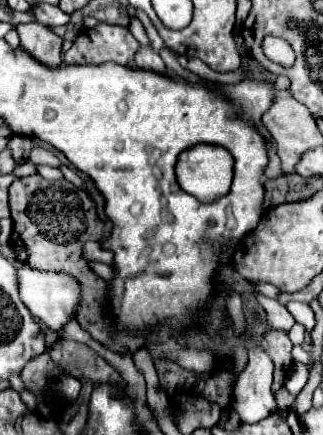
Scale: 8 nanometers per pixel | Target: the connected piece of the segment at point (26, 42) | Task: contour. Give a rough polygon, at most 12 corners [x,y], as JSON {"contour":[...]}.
{"contour":[[41,23],[16,27],[21,47],[45,65],[61,63],[61,41]]}

